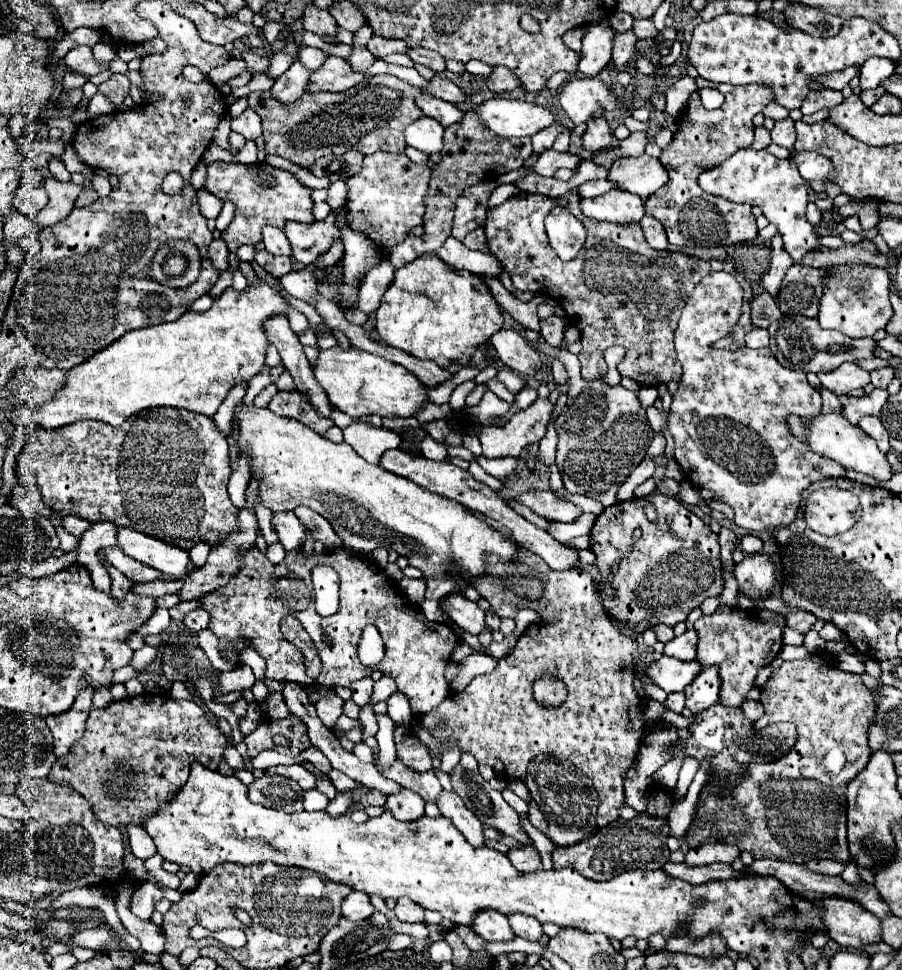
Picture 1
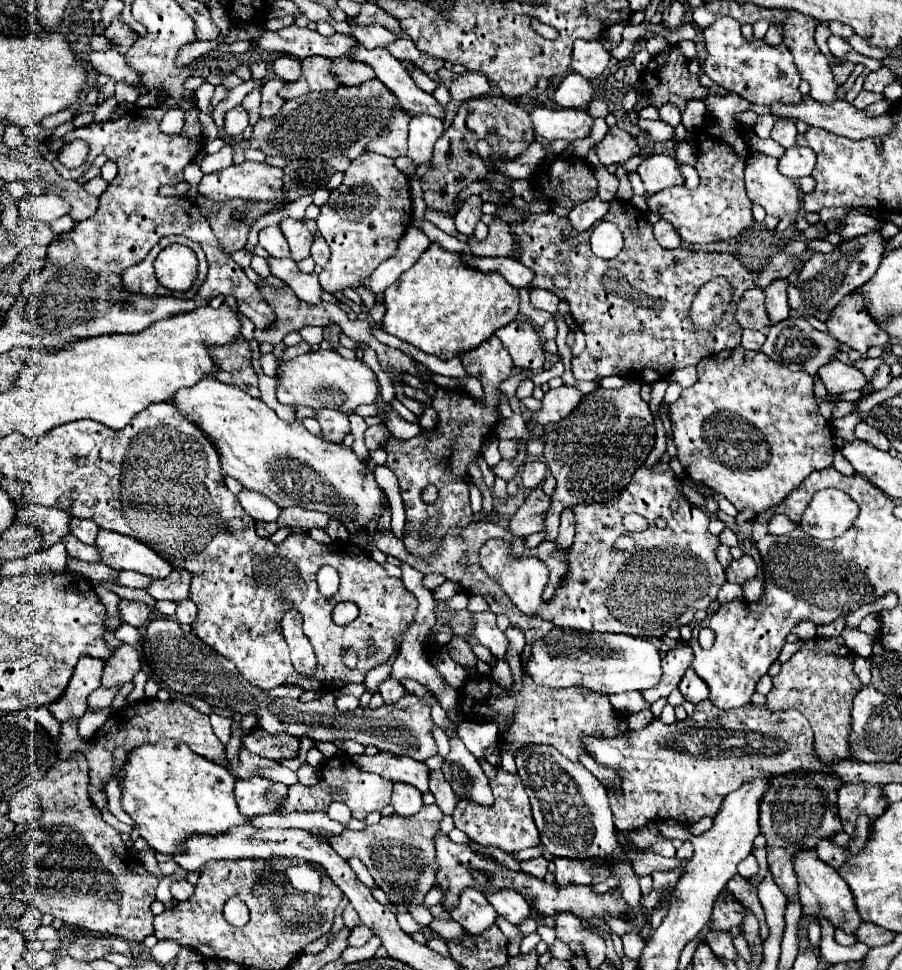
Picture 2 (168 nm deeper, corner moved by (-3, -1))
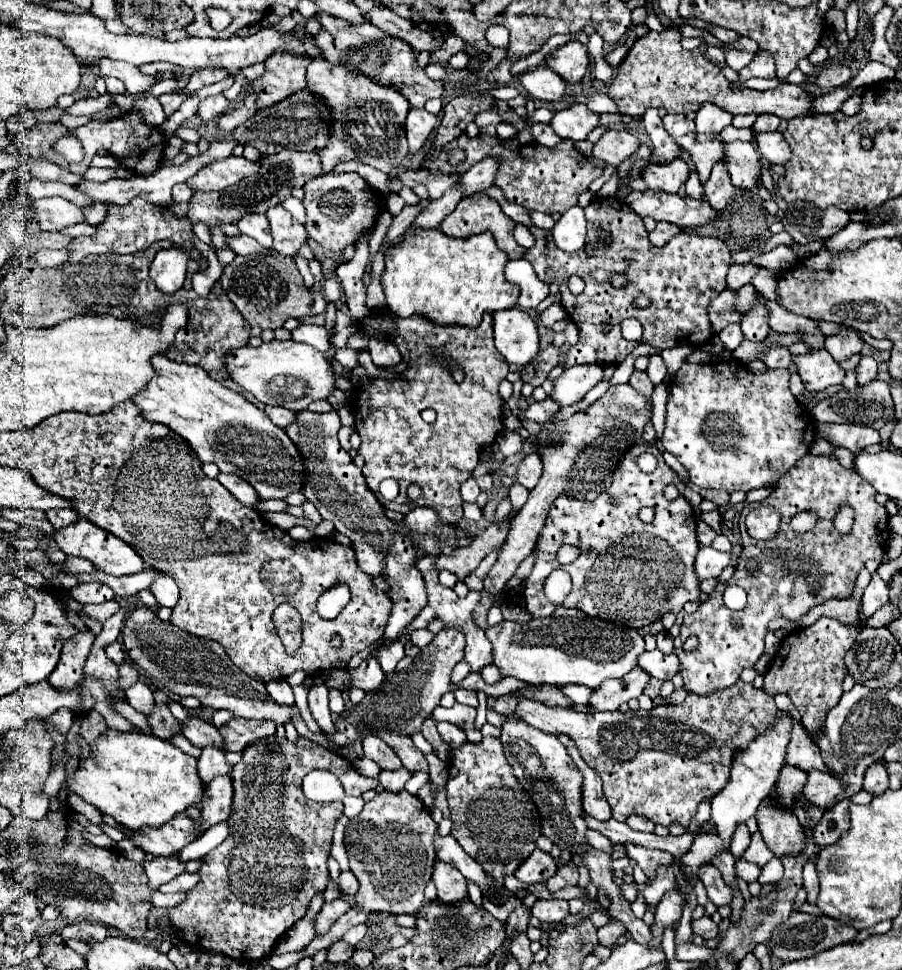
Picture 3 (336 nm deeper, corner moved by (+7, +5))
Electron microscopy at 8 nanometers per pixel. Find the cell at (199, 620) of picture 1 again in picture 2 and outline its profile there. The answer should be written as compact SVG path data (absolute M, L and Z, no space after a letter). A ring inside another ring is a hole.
M190 599L178 601L176 605L178 605L178 607L176 607L176 619L178 619L178 623L186 623L186 625L194 623L194 619L196 619L196 613L198 613L196 605L194 605Z

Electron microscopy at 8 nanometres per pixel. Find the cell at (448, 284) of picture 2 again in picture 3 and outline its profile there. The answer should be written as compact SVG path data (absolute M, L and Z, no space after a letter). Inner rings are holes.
M414 229L408 233L404 241L396 243L386 255L386 267L380 277L386 295L386 307L396 317L420 315L442 327L454 327L454 325L478 327L486 311L510 309L518 301L518 287L510 285L502 273L506 261L508 261L506 253L502 253L496 247L494 237L490 233L480 233L466 239L452 239L448 235L442 235L440 231Z

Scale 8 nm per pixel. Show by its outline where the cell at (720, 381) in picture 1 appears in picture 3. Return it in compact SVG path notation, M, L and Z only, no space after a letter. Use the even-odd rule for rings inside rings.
M730 359L730 361L714 361L714 363L704 363L704 365L692 365L692 363L684 363L678 373L672 379L672 385L668 385L668 403L666 403L666 429L662 435L662 443L664 449L672 455L676 455L676 459L682 463L682 467L688 471L688 477L694 485L698 487L712 487L712 489L724 489L726 493L734 493L734 491L752 491L752 489L760 489L766 485L774 485L788 469L792 469L796 465L798 459L806 457L810 453L810 445L816 439L816 423L814 417L796 401L796 397L790 393L788 387L790 381L790 371L788 369L766 369L766 371L750 371L746 365Z

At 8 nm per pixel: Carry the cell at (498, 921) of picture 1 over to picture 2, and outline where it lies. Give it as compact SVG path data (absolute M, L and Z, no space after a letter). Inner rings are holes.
M468 887L468 891L460 895L460 907L456 907L450 917L470 933L482 933L496 923L496 915L496 909L488 905L486 897L480 891Z

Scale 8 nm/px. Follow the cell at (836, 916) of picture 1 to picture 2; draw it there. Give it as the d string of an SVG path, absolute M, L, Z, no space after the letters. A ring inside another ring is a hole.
M802 851L800 855L796 855L796 877L800 883L800 901L802 907L808 915L816 917L816 915L826 915L834 927L842 927L846 933L854 933L858 929L858 925L862 923L856 905L854 905L854 897L850 887L846 885L844 879L840 879L840 875L836 873L836 869L828 867L818 855L816 851Z

